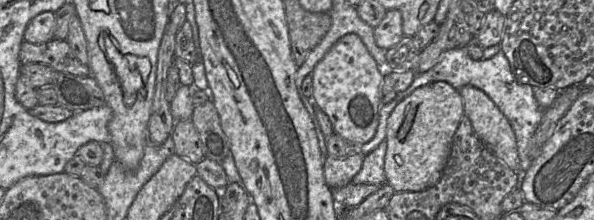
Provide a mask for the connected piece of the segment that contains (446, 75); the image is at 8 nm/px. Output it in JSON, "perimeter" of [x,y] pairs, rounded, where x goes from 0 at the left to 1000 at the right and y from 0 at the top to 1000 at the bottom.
{"perimeter":[[[785,214],[753,227],[744,241],[736,291],[724,318],[699,336],[690,400],[667,464],[667,482],[702,400],[736,368],[753,373],[768,409],[773,409],[783,386],[795,386],[823,436],[862,573],[869,623],[872,709],[877,736],[877,777],[874,786],[884,786],[896,736],[892,727],[892,641],[909,564],[918,495],[902,459],[899,395],[869,364],[848,236],[842,227],[825,268],[811,264],[810,273],[796,273],[788,250]]]}

